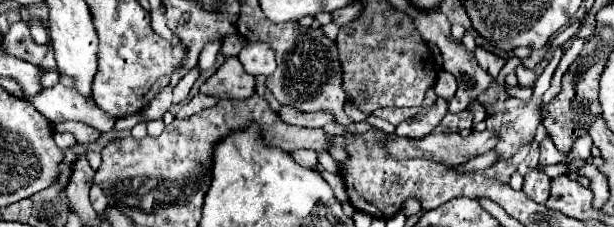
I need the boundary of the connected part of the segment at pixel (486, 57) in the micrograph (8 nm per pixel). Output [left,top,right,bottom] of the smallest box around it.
[475,48,505,76]

